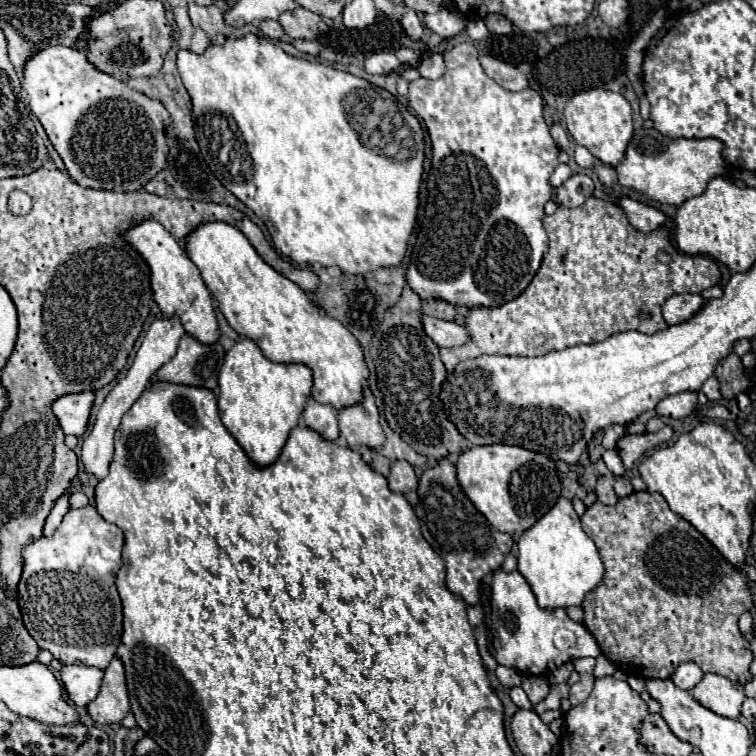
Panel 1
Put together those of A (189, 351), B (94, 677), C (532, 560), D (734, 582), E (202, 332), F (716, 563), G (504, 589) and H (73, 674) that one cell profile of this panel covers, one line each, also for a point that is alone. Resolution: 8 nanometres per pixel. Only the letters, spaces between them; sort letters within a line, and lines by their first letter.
A
B H
C
D F
E
G

